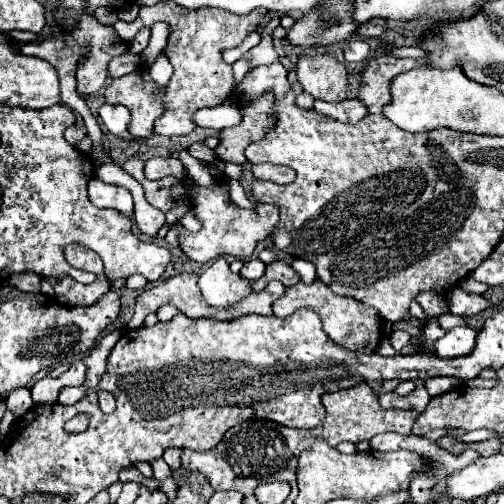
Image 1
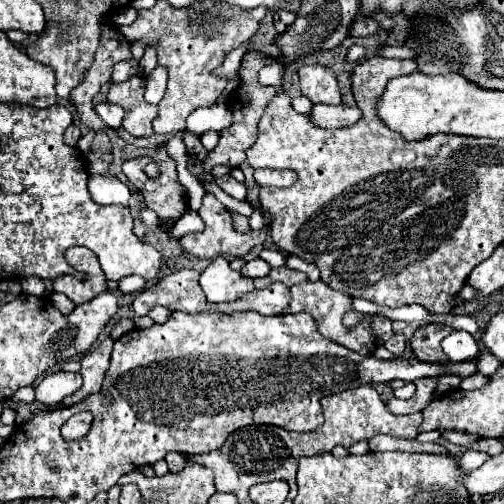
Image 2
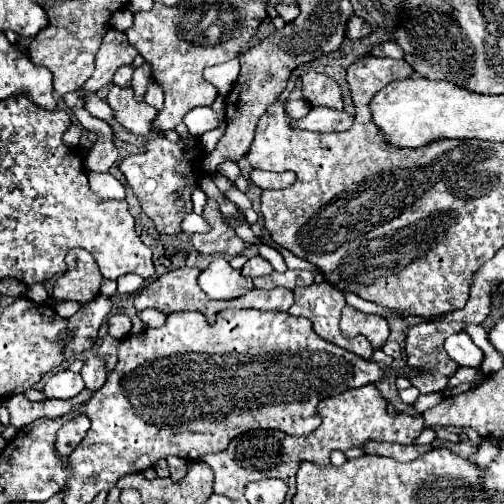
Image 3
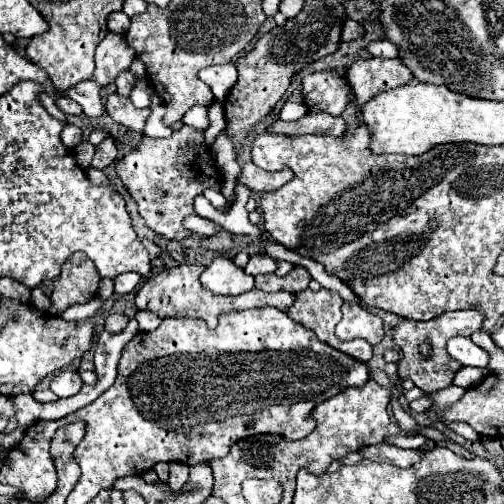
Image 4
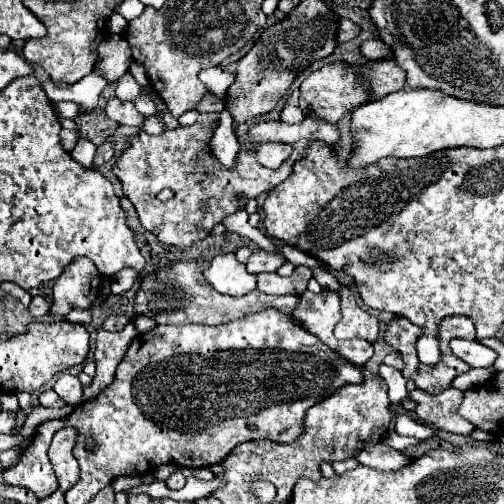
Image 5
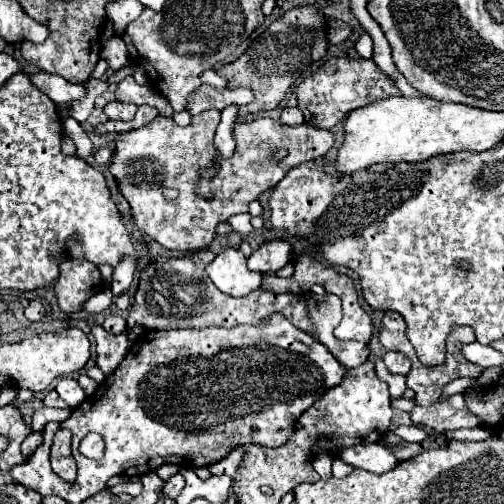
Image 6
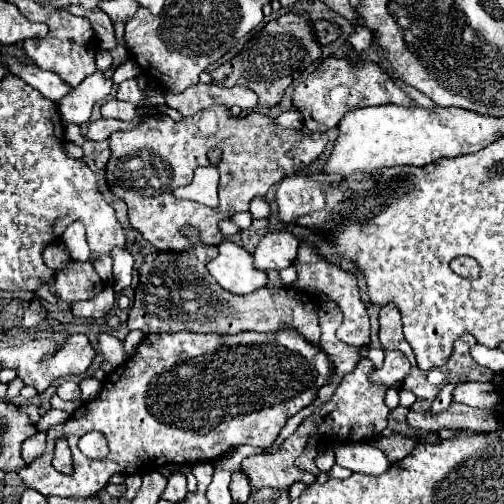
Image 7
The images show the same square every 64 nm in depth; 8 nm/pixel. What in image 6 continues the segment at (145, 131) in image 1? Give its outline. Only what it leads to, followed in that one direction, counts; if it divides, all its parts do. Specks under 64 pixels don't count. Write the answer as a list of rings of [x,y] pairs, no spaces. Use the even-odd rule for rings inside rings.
[[[112,100],[104,106],[104,114],[110,118],[110,120],[134,120],[134,114],[136,114],[136,104],[126,104],[126,102],[118,102],[118,100]]]

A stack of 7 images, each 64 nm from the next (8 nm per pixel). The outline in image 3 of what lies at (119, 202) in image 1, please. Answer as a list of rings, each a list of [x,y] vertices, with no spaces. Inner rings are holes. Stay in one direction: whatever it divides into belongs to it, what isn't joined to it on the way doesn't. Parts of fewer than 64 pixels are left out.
[[[88,172],[90,188],[96,192],[98,198],[102,200],[126,200],[126,188],[110,174],[96,174]]]

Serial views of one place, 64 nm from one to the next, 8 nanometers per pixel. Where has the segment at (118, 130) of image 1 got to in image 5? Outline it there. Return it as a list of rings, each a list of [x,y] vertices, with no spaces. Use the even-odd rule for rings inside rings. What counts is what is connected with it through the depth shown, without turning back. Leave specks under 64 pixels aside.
[[[96,72],[84,76],[76,84],[62,84],[62,82],[54,82],[54,80],[42,82],[42,88],[46,90],[46,96],[50,98],[50,102],[70,100],[70,102],[76,102],[78,106],[86,108],[88,112],[94,112],[98,108],[98,98],[100,98],[100,92],[104,86],[106,86],[106,80],[102,76],[98,76]]]

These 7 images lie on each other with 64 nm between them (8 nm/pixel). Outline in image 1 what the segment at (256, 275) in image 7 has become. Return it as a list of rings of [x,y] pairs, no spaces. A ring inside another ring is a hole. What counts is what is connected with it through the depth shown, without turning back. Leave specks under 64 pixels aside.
[[[218,258],[204,268],[198,286],[212,308],[230,308],[252,292],[250,282],[240,274],[234,274],[224,258]]]

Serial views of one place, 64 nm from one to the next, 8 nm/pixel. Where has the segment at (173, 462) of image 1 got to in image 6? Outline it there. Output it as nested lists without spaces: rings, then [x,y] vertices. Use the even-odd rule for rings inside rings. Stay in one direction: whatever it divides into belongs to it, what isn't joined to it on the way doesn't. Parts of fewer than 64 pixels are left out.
[[[174,474],[164,484],[164,492],[168,498],[176,498],[182,492],[182,488],[184,488],[184,476],[182,474]]]

